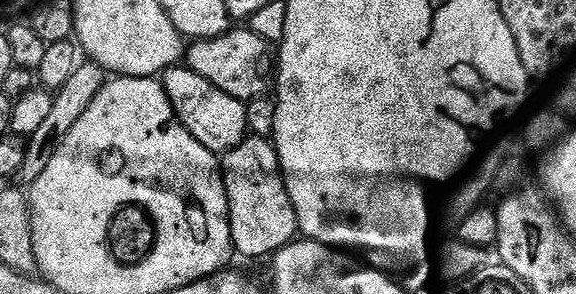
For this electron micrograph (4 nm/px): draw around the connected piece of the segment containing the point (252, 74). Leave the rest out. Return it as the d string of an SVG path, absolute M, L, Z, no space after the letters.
M229 28L217 38L193 41L186 50L186 65L189 70L198 72L202 80L210 80L214 88L222 88L226 96L234 96L239 102L247 104L269 93L270 79L274 74L274 54L268 50L271 50L270 44L252 29Z

